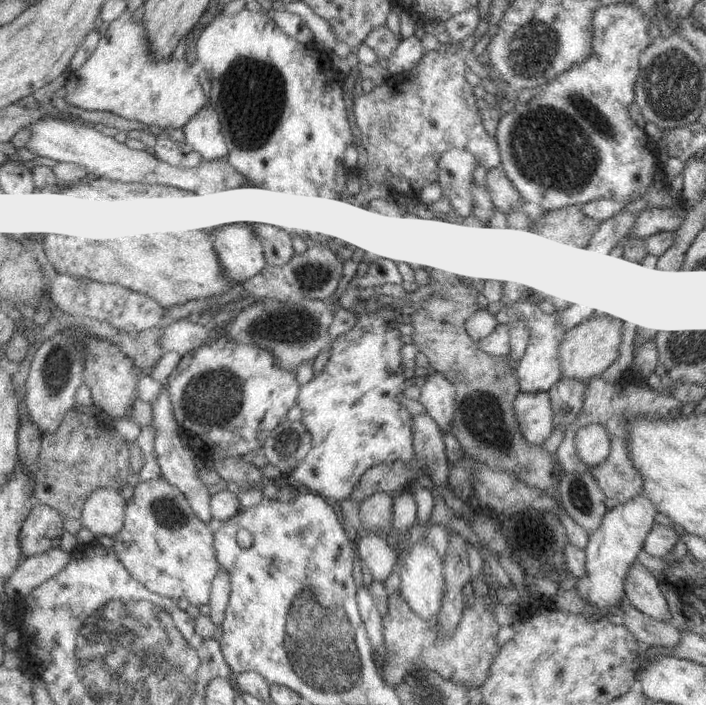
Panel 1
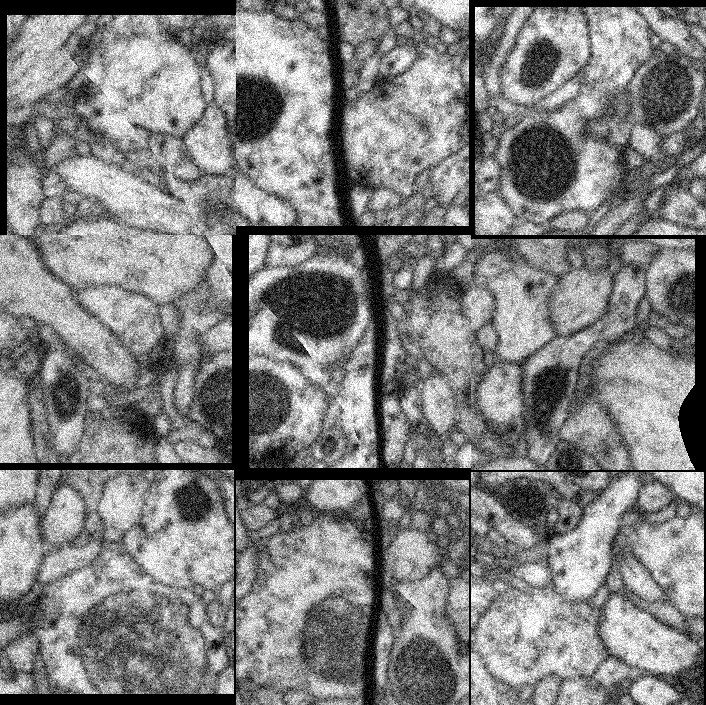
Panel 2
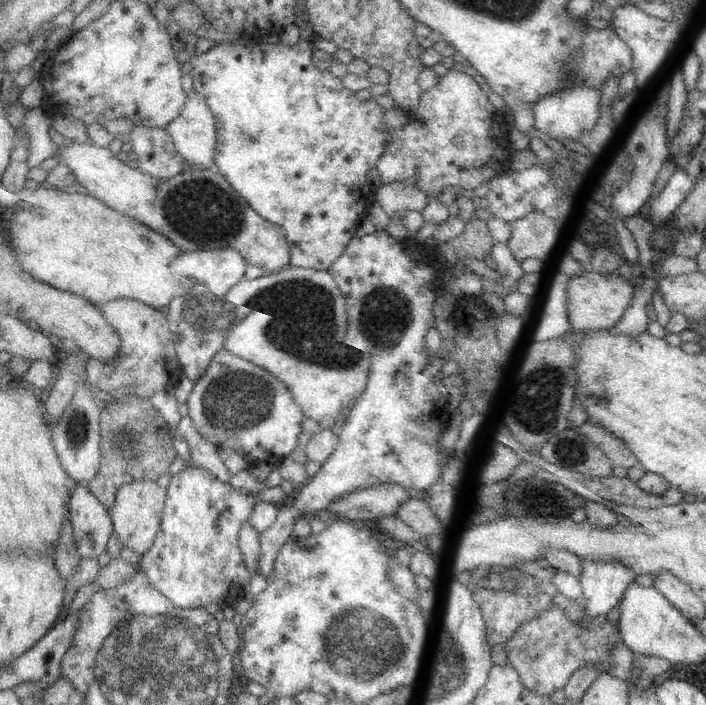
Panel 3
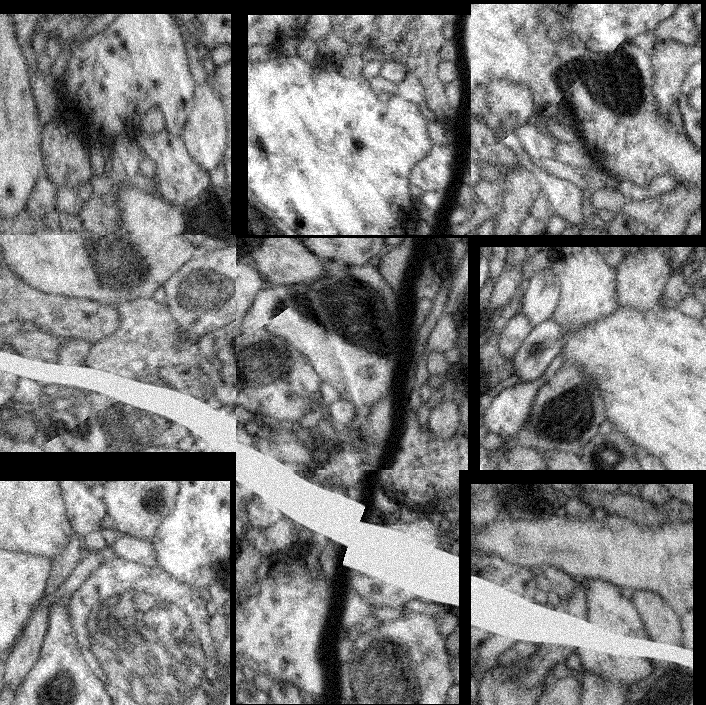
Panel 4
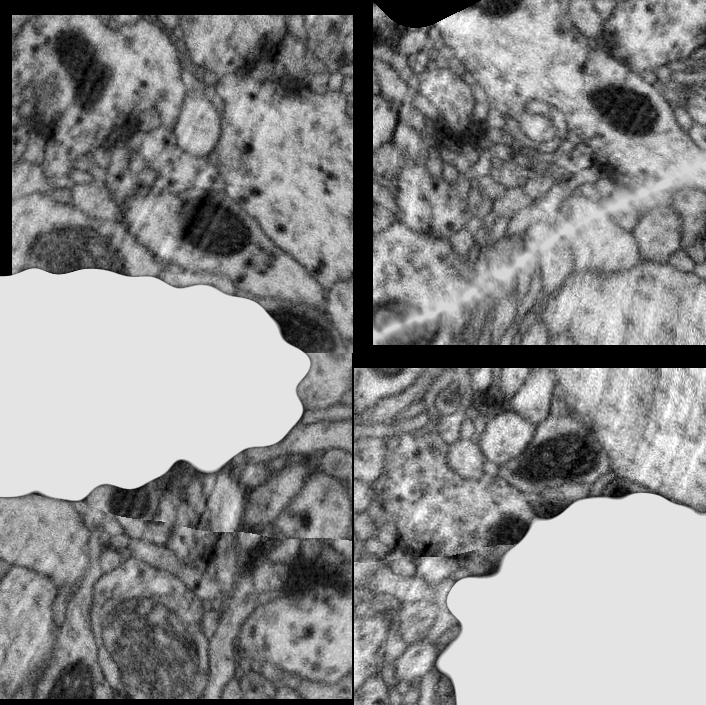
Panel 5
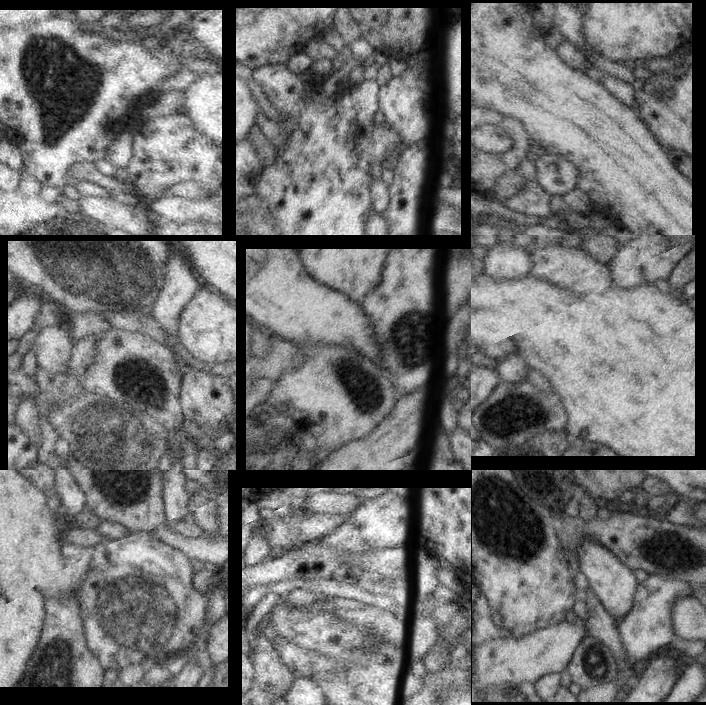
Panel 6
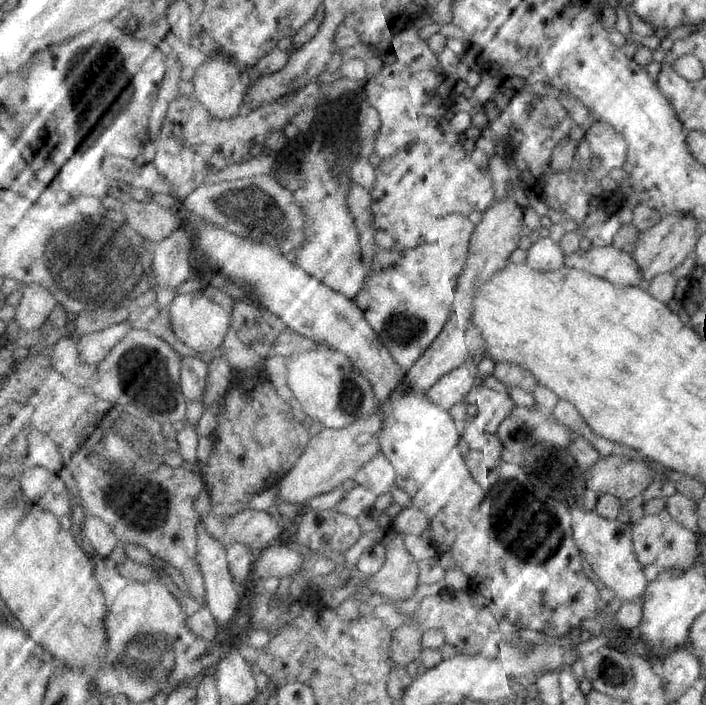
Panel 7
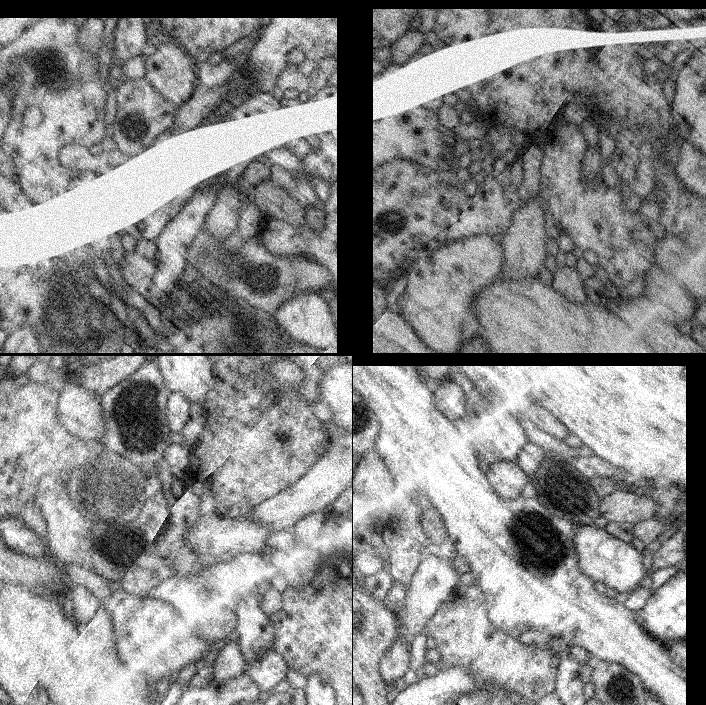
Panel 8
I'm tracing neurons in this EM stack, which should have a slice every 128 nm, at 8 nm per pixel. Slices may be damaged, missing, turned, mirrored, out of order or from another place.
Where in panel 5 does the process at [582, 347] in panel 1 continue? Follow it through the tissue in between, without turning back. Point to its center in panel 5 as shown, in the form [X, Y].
[657, 234]

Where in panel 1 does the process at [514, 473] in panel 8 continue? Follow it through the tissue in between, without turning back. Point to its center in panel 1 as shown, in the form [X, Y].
[439, 396]

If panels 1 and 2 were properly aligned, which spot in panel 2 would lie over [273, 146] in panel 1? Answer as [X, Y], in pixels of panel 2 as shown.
[276, 145]

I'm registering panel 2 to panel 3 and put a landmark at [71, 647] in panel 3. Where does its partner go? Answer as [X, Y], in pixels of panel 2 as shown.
[56, 620]

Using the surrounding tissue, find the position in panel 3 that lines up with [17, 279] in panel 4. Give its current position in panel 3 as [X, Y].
[15, 275]

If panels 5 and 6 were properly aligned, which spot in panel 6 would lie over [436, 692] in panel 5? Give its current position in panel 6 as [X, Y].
[419, 691]

